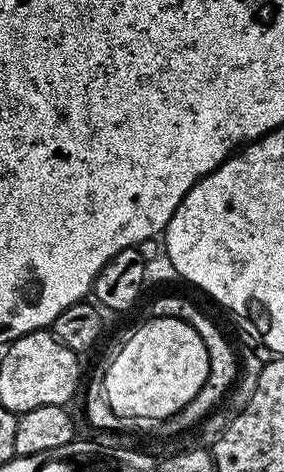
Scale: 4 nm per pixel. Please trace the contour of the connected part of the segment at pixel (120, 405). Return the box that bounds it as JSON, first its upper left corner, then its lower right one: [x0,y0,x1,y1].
[100,316,210,422]

